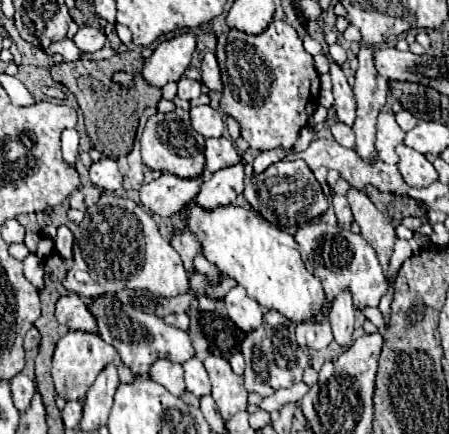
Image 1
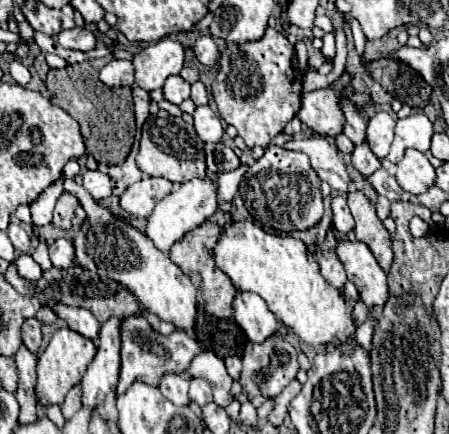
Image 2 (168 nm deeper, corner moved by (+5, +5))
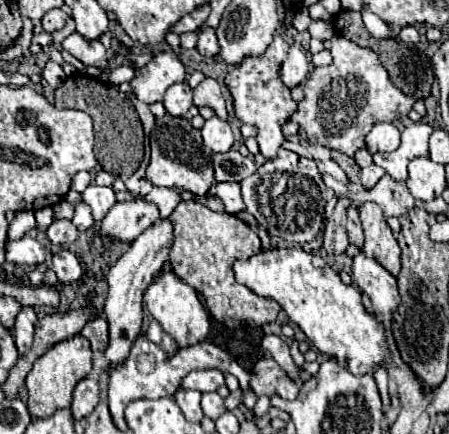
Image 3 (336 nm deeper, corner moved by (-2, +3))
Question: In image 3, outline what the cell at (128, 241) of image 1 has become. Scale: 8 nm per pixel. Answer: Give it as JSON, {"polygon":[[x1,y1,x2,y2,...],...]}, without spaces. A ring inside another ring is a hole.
{"polygon":[[173,271,155,275,151,285,143,293,143,301,145,301,145,307,149,309,149,313,177,341,179,347,199,343,207,337,207,333,209,333,209,313,207,313,207,309,199,301,197,291,191,285,187,285,185,281,181,281]]}

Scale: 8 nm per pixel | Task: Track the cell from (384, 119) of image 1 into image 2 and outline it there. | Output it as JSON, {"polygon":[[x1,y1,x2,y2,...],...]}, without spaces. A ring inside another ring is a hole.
{"polygon":[[386,111,376,113,370,121,368,121,368,147,372,149,372,153,382,159,388,155,392,139,394,139,394,117]]}

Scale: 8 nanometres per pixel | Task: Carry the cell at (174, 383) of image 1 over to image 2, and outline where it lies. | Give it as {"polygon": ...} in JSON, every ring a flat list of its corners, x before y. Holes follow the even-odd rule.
{"polygon":[[164,375,160,383,160,391,164,397,168,397,176,405,188,405,188,377,182,375]]}

